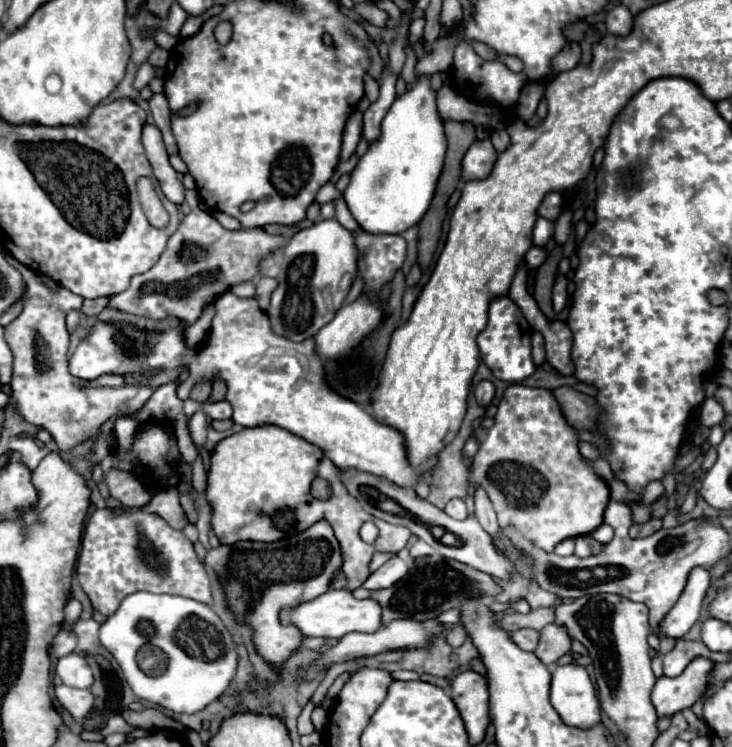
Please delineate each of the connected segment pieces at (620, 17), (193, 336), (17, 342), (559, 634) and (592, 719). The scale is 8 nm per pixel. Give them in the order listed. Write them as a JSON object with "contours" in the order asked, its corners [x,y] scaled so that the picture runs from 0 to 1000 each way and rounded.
{"contours":[[[[843,4],[837,12],[829,15],[827,20],[827,33],[832,44],[859,44],[865,33],[865,20],[851,4]]],[[[283,408],[277,422],[255,438],[255,446],[253,446],[253,459],[258,467],[269,467],[280,454],[283,454],[283,443],[288,438],[288,430],[291,430],[291,422],[294,422],[294,408]]],[[[23,349],[18,355],[29,363],[40,384],[40,406],[26,424],[7,438],[7,456],[18,470],[18,507],[15,534],[23,553],[42,569],[70,580],[83,604],[94,604],[102,596],[127,585],[135,572],[160,553],[182,553],[209,529],[212,518],[204,515],[165,515],[165,518],[124,518],[122,510],[100,505],[94,499],[94,446],[89,440],[89,422],[97,414],[108,414],[113,400],[92,387],[78,392],[67,390],[48,373],[48,365]]],[[[747,837],[739,842],[739,858],[731,869],[731,877],[745,888],[747,893],[755,893],[772,874],[780,871],[780,853],[772,842],[764,842],[764,837]]],[[[761,890],[753,904],[753,944],[777,973],[807,976],[821,968],[816,928],[799,893]]]]}

